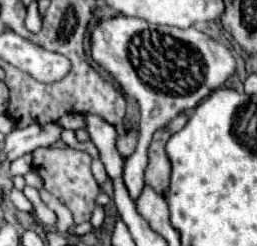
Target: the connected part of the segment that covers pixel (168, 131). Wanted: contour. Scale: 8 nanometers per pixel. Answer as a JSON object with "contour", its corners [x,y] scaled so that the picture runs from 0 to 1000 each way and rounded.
{"contour":[[[689,463],[642,520],[611,528],[595,545],[588,593],[580,593],[580,667],[564,691],[564,748],[595,764],[611,789],[634,789],[658,764],[658,715],[665,715],[665,667],[642,626],[642,577],[665,545],[696,537],[728,496],[720,463]]]}

